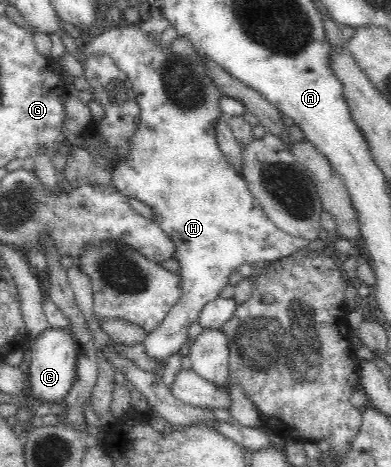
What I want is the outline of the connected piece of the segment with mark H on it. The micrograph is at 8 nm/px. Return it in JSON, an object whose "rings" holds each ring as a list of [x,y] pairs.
{"rings":[[[121,24],[112,28],[103,27],[100,34],[81,40],[76,58],[83,67],[88,58],[98,54],[110,56],[116,66],[126,74],[140,107],[140,129],[132,139],[132,153],[116,167],[112,186],[128,199],[135,198],[148,205],[154,213],[153,220],[176,247],[175,259],[179,263],[178,274],[181,279],[180,299],[170,308],[158,327],[147,332],[142,341],[146,358],[150,362],[165,360],[169,354],[178,352],[186,343],[188,328],[197,321],[202,307],[220,295],[232,271],[244,263],[270,263],[290,257],[296,251],[306,249],[309,242],[278,229],[268,219],[261,203],[251,194],[246,181],[227,163],[226,157],[221,153],[216,136],[216,123],[224,116],[220,108],[220,99],[224,95],[215,86],[207,71],[203,49],[194,47],[187,37],[181,35],[164,47],[160,45],[160,37],[155,33],[146,33],[135,24]]]}

